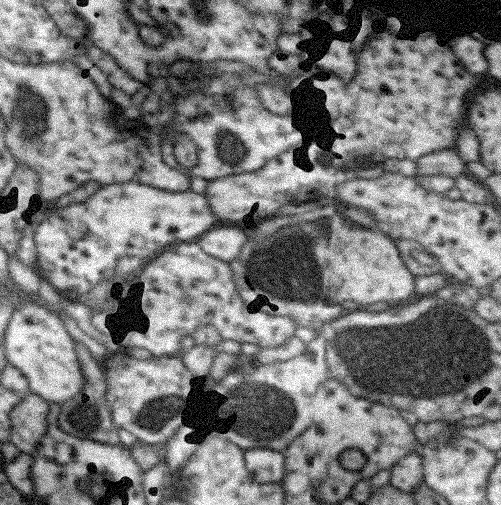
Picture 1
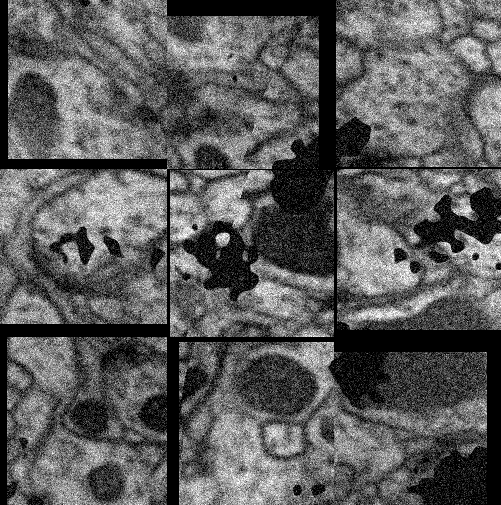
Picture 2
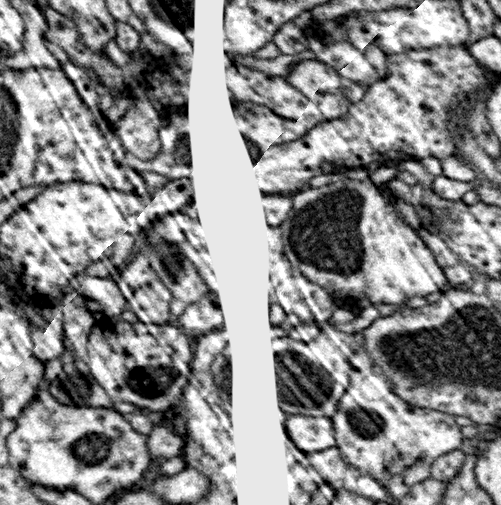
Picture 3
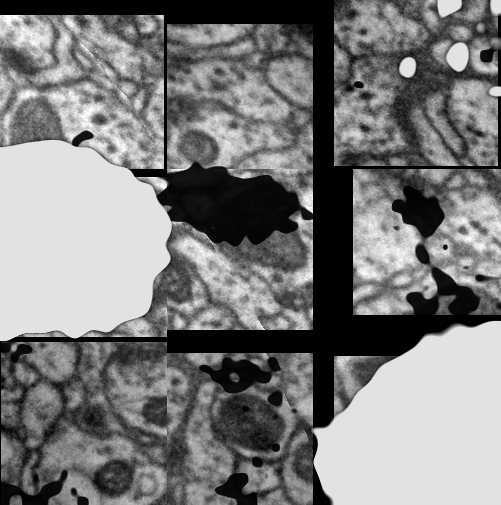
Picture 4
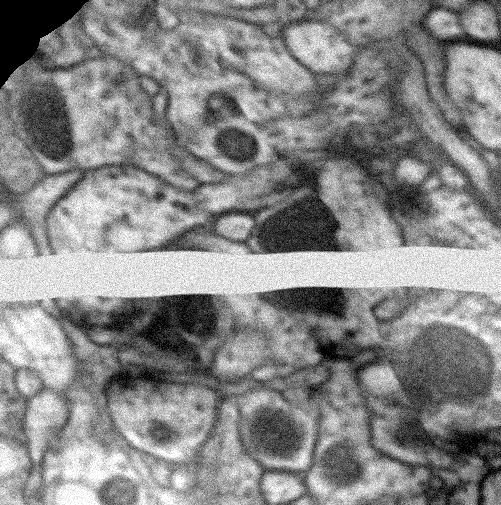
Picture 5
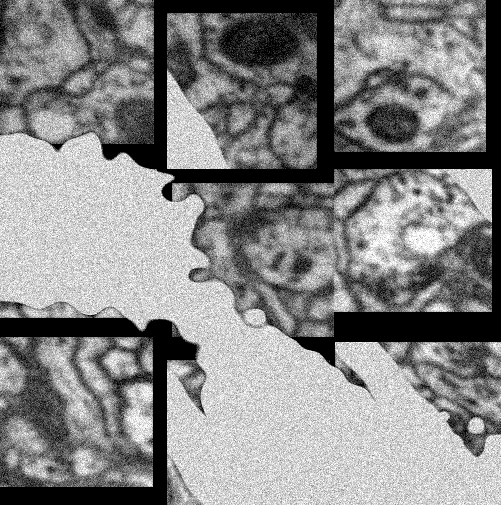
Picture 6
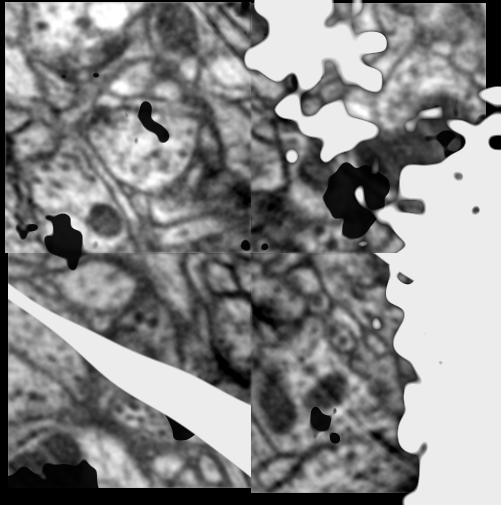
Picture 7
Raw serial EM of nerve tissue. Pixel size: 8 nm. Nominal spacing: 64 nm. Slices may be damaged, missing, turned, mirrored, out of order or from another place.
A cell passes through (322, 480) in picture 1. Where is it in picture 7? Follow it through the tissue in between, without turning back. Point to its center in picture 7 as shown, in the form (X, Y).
(322, 185)

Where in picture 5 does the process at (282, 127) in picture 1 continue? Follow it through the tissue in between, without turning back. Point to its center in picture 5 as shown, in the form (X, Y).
(244, 139)

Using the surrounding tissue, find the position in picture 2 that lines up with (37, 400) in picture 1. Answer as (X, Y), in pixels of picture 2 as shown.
(40, 399)

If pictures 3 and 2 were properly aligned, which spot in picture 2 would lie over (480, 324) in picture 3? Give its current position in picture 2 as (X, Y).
(454, 318)

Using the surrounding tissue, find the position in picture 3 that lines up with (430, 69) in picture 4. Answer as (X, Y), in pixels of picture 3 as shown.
(471, 68)

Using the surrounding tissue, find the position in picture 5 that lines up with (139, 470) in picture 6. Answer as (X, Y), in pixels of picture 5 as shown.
(455, 139)

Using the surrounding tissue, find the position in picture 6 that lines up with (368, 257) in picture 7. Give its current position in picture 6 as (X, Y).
(463, 355)

